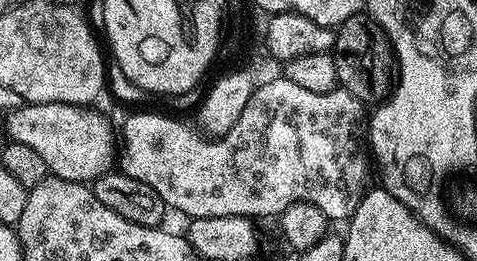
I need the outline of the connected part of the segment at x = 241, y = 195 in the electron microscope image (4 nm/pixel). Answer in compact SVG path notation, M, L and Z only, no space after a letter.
M277 77L270 83L262 82L257 90L253 92L251 101L247 101L247 109L243 109L243 117L231 125L231 129L220 137L207 137L204 139L200 135L202 132L196 126L192 127L189 123L184 123L181 119L176 119L176 114L160 115L157 111L137 111L125 123L125 140L119 143L119 170L127 177L135 177L135 181L143 181L143 185L151 185L159 197L163 197L166 207L183 209L193 219L203 217L235 217L244 215L246 217L258 217L257 215L280 216L287 205L295 201L311 201L311 205L319 205L323 213L329 220L348 221L352 219L359 201L367 190L365 182L369 179L369 167L371 171L371 159L367 154L367 111L355 96L340 89L334 89L327 93L311 93L308 89L302 89L300 85L294 85L283 77Z

